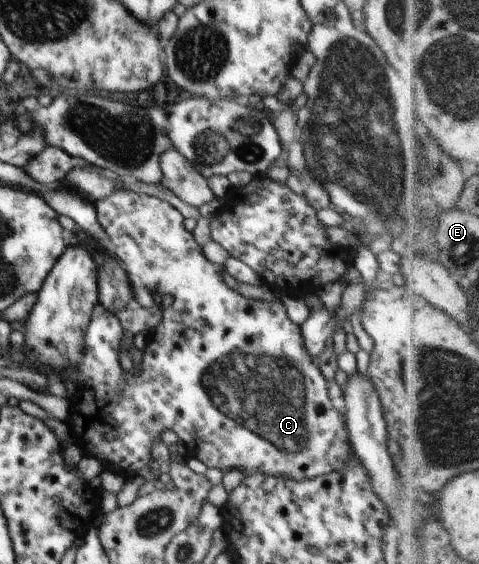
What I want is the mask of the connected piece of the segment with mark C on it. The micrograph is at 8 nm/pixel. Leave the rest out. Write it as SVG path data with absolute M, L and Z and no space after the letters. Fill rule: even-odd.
M123 190L116 192L111 196L108 196L107 199L101 199L100 201L94 204L94 207L96 210L97 220L99 221L99 224L104 228L104 232L106 233L106 236L110 239L110 242L113 246L113 254L115 254L115 256L120 259L120 261L124 265L124 269L128 272L131 279L136 280L139 283L143 283L148 289L154 290L156 292L165 292L167 294L171 294L174 300L172 306L169 306L169 308L164 308L162 321L154 328L152 332L149 333L149 340L147 346L143 351L141 351L143 356L143 370L141 370L141 373L137 373L137 371L134 369L134 375L126 372L125 369L121 367L121 363L119 363L119 354L121 354L121 351L123 349L123 331L120 320L116 317L115 314L113 314L111 311L108 311L101 303L98 303L96 307L92 310L92 321L89 323L89 326L86 330L84 355L82 356L82 361L78 364L78 367L75 371L70 371L69 373L66 373L65 375L59 377L62 382L65 382L65 378L67 378L67 380L71 380L73 383L75 383L78 388L85 389L81 402L79 403L79 405L74 407L74 409L72 409L74 411L74 413L72 414L72 426L76 431L76 443L84 447L85 454L88 454L89 456L95 456L98 460L100 460L103 465L103 470L109 469L110 471L113 471L114 473L119 473L120 475L123 475L125 478L127 478L127 476L129 476L128 472L137 473L139 472L139 470L141 470L141 468L149 464L149 460L152 458L151 446L153 446L153 442L160 438L160 434L163 432L163 430L169 429L173 432L176 432L177 436L186 444L190 457L198 458L208 468L219 468L219 470L221 470L223 473L226 473L231 469L239 469L241 470L241 472L243 472L244 476L253 474L268 474L272 477L284 477L285 479L306 481L344 469L346 467L346 463L352 458L353 452L351 443L349 442L348 430L345 428L344 423L341 421L342 414L340 413L340 410L333 406L333 402L331 401L331 398L329 398L328 380L323 376L323 373L319 370L319 367L313 362L313 359L309 356L309 354L307 354L305 345L303 344L300 326L291 322L291 319L288 317L287 311L285 310L282 301L270 301L269 303L264 303L263 301L254 301L245 298L241 293L237 291L231 290L231 288L227 286L227 283L223 281L223 270L225 270L225 268L223 268L222 265L215 264L214 262L209 262L209 260L205 258L205 255L202 251L202 247L195 241L195 239L193 239L193 235L191 235L191 232L185 229L185 226L183 225L183 215L181 215L181 212L179 212L177 208L173 207L169 202L162 201L159 198L149 196L145 193L137 193L130 190Z

